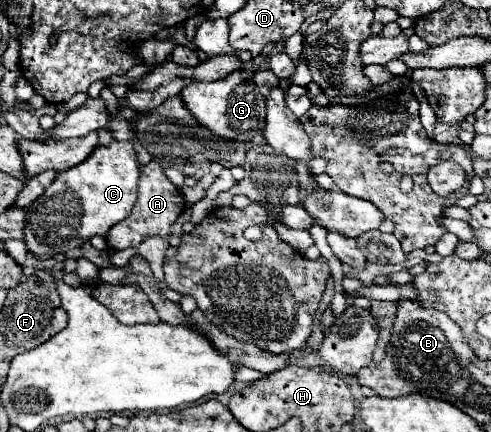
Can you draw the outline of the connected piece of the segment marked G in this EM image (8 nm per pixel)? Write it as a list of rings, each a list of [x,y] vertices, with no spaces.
[[[237,69],[225,79],[219,79],[215,83],[207,85],[195,85],[189,83],[181,97],[187,105],[187,109],[197,117],[197,121],[213,131],[219,137],[225,139],[237,139],[237,141],[251,141],[259,129],[265,125],[265,101],[253,83],[253,71],[251,69]]]

